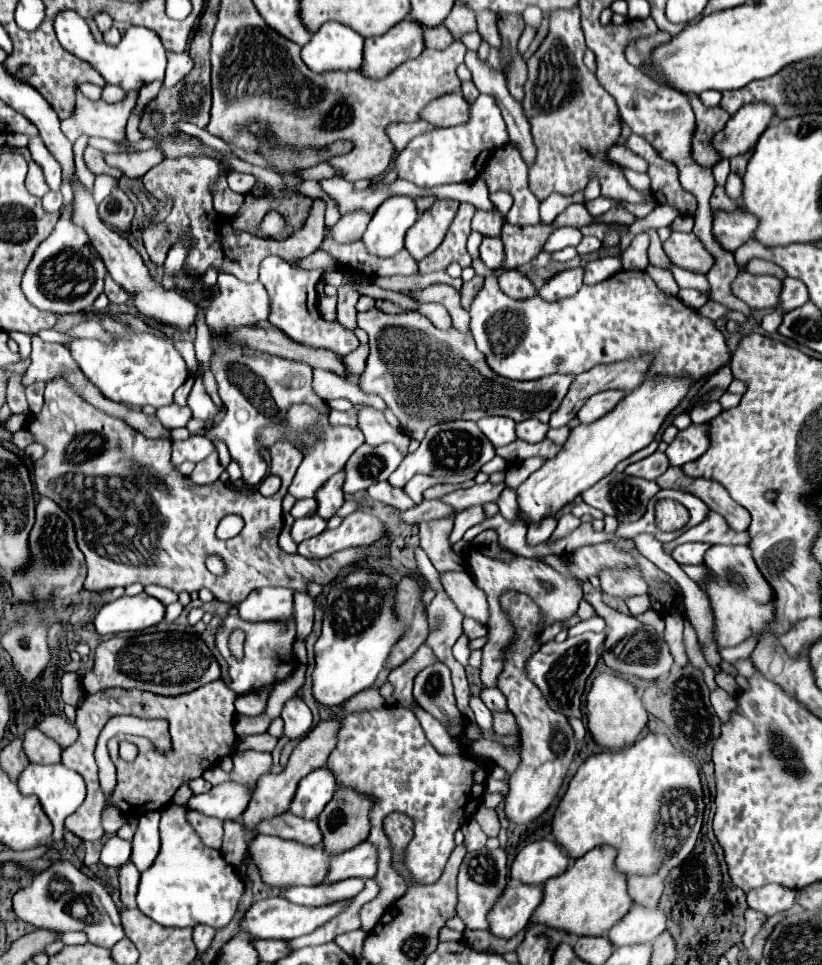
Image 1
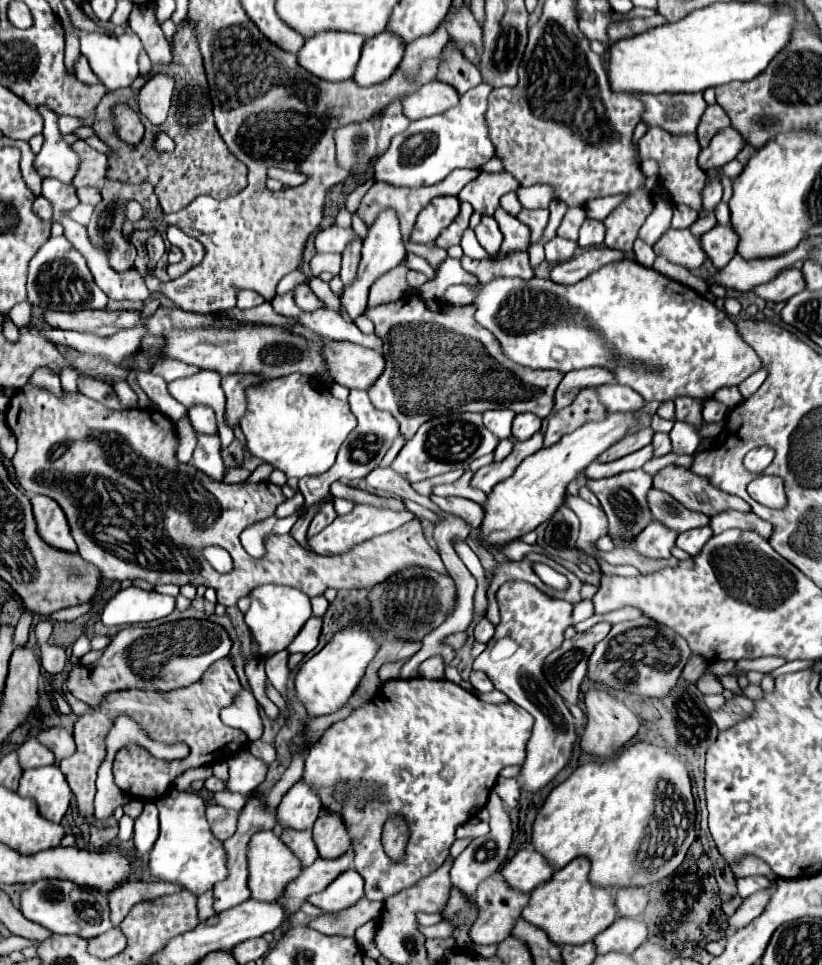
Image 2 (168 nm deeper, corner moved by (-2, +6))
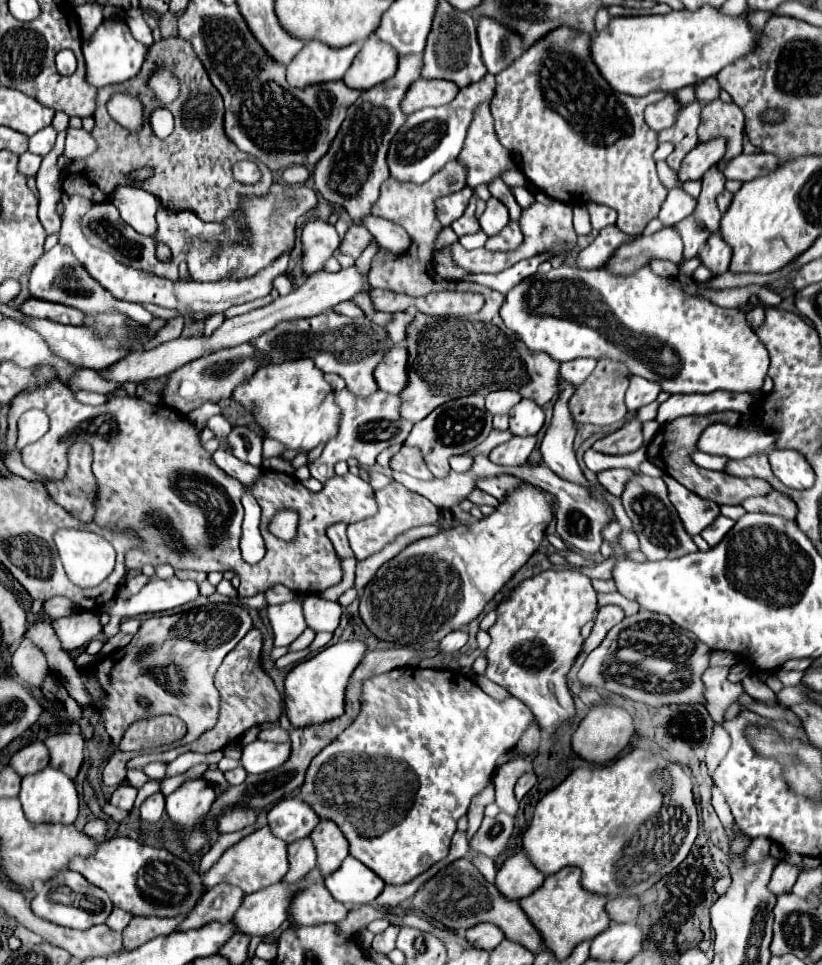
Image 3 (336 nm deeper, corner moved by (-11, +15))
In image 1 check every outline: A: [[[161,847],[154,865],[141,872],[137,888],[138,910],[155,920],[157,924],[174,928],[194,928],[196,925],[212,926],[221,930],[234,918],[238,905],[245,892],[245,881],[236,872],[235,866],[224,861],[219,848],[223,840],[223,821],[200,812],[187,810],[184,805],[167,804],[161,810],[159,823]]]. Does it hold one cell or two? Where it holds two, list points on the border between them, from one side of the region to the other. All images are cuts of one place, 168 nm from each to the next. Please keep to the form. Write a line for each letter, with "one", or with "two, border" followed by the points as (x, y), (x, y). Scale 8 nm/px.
A: two, border (187, 810), (184, 815), (185, 820), (199, 839), (207, 847), (218, 849)

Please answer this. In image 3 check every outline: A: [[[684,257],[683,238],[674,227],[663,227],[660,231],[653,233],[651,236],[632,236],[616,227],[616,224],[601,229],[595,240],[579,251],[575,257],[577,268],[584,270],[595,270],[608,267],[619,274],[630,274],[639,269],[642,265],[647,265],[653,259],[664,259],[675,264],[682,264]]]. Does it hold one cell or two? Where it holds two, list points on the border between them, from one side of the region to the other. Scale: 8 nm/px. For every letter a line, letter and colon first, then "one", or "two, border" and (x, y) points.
A: two, border (637, 237), (630, 243), (624, 244), (614, 254), (607, 266)

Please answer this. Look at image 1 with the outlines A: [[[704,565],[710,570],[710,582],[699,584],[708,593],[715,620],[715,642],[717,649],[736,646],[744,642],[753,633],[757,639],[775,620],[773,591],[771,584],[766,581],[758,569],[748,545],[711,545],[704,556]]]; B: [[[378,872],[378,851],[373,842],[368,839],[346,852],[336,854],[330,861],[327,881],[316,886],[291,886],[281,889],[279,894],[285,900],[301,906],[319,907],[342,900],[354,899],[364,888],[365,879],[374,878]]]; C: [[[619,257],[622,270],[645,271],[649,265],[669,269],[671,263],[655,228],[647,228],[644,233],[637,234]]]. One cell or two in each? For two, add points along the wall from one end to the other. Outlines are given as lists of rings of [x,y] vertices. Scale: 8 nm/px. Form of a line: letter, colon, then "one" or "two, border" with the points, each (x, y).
A: one
B: two, border (364, 879), (354, 876), (338, 881), (327, 881)
C: two, border (645, 232), (648, 237), (646, 254), (649, 264)

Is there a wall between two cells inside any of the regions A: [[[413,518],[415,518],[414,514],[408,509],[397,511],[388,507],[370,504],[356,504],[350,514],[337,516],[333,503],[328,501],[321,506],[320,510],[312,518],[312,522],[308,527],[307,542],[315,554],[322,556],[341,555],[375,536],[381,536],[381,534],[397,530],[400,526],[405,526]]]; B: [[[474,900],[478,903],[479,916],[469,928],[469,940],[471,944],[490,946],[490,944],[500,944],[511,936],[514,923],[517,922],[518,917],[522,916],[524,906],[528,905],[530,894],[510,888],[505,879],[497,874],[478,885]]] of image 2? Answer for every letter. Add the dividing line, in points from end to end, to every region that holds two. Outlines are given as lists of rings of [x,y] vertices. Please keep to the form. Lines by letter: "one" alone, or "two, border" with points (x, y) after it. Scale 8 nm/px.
A: two, border (337, 516), (323, 529), (308, 538)
B: one

